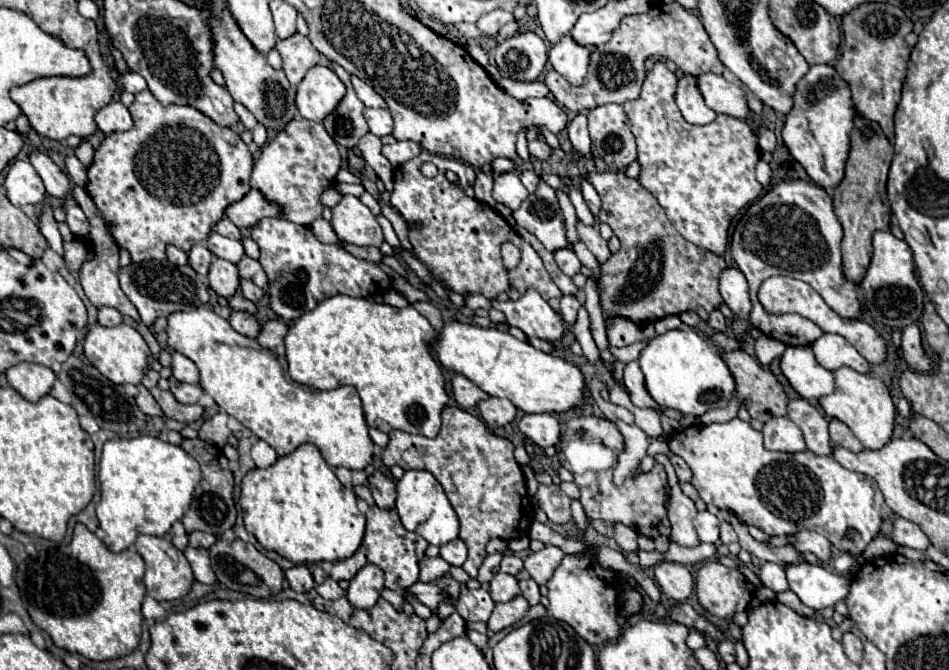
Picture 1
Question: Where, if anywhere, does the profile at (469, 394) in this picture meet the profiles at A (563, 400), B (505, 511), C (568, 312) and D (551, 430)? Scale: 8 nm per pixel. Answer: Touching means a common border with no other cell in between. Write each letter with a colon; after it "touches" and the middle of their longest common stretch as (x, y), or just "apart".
A: touches (474, 383)
B: touches (464, 408)
C: apart
D: apart

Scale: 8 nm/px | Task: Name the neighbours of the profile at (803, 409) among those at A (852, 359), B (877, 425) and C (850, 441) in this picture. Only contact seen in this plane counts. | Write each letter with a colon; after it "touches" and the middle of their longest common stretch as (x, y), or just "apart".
A: apart
B: touches (822, 411)
C: touches (829, 433)

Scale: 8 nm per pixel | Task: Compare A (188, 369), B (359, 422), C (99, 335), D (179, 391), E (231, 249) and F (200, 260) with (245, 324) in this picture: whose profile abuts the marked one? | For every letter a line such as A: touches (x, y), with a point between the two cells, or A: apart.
A: apart
B: touches (239, 332)
C: apart
D: apart
E: apart
F: apart

